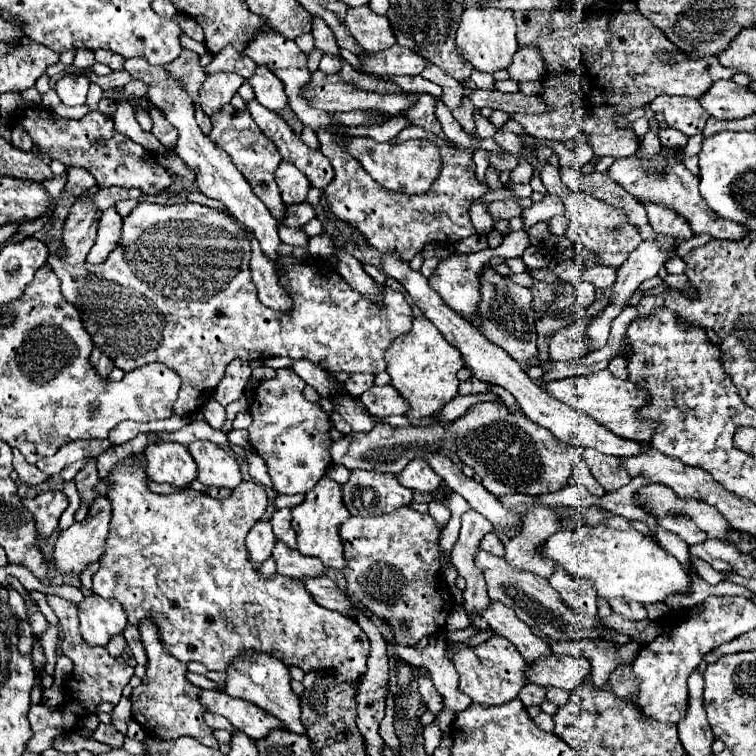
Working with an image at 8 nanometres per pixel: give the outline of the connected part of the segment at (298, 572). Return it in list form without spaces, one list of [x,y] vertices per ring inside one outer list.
[[[275,540],[273,558],[277,562],[277,574],[303,578],[303,576],[317,576],[323,574],[323,564],[315,556],[301,556],[299,550],[291,550],[285,542]]]

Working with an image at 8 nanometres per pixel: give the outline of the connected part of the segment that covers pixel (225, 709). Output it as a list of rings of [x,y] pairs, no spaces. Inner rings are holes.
[[[201,690],[201,704],[219,716],[225,716],[237,730],[245,732],[253,740],[265,738],[269,730],[281,728],[281,722],[261,708],[241,698],[229,696],[225,690]]]

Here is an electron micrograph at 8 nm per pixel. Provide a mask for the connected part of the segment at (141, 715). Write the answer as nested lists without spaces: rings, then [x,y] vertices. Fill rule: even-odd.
[[[143,622],[139,626],[139,632],[141,632],[141,642],[147,652],[149,664],[147,664],[145,678],[141,680],[141,684],[137,688],[133,688],[133,694],[131,694],[133,720],[139,722],[147,734],[161,738],[161,740],[171,740],[171,738],[179,738],[179,736],[193,736],[201,744],[217,748],[219,742],[213,736],[213,728],[209,728],[203,720],[205,708],[199,704],[199,698],[197,698],[199,688],[193,686],[185,678],[187,666],[181,664],[175,656],[169,656],[169,652],[165,652],[161,648],[161,642],[157,640],[157,628],[153,628],[151,622]]]

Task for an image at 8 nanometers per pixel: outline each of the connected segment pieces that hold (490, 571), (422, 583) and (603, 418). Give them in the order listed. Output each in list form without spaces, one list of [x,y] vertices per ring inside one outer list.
[[[477,550],[475,556],[477,568],[483,570],[485,582],[487,582],[487,592],[491,600],[503,602],[507,608],[511,608],[517,618],[521,618],[527,626],[537,626],[543,634],[555,638],[555,640],[585,640],[585,638],[597,638],[597,634],[591,634],[595,626],[599,624],[595,618],[581,616],[561,604],[561,598],[557,592],[549,586],[549,582],[541,576],[533,576],[531,572],[519,572],[511,568],[503,558],[497,558],[485,550]]]
[[[409,506],[399,508],[393,514],[373,516],[373,518],[349,518],[341,524],[339,534],[343,542],[345,568],[343,576],[347,580],[347,596],[369,610],[373,616],[385,620],[393,626],[395,642],[399,644],[415,644],[425,634],[431,636],[445,628],[445,618],[451,612],[451,594],[447,584],[439,578],[439,528],[429,514],[419,514]]]
[[[601,370],[601,372],[595,372],[591,376],[553,380],[553,382],[547,382],[543,386],[543,390],[549,392],[553,398],[569,404],[571,408],[593,416],[599,424],[605,424],[605,428],[613,430],[617,436],[625,436],[625,438],[637,440],[637,442],[649,442],[651,440],[655,424],[651,420],[643,420],[635,414],[647,400],[645,392],[629,380],[615,378],[609,370]]]

